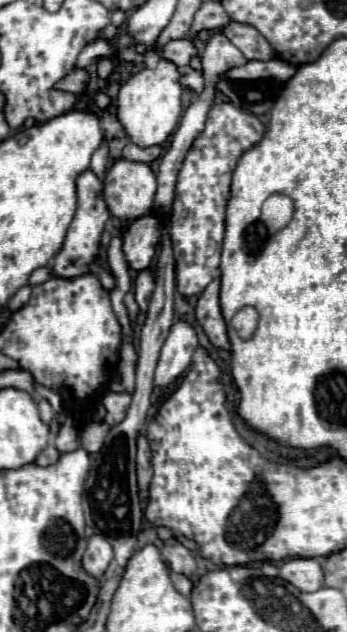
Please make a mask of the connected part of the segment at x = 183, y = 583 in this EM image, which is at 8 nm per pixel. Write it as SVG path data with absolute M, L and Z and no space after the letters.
M171 573L171 581L173 581L175 589L177 589L181 595L191 597L191 591L193 591L193 587L195 587L195 583L193 583L191 577L187 577L187 575L179 575L179 573Z

